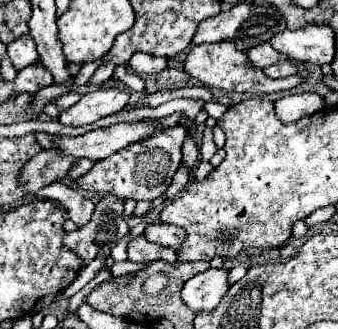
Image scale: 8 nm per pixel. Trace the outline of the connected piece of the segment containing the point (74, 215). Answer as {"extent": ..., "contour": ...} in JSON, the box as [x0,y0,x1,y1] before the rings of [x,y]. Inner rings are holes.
{"extent":[38,183,94,227],"contour":[[[52,183],[44,189],[40,189],[38,197],[58,201],[68,211],[68,217],[80,227],[82,227],[82,223],[88,223],[92,219],[94,203],[90,199],[86,199],[84,195],[80,195],[78,191],[72,191],[70,187],[62,185],[62,183]]]}

